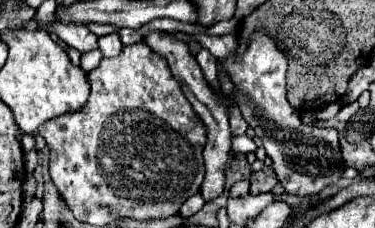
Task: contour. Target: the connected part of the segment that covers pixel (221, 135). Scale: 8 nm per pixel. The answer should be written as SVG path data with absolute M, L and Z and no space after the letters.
M155 30L155 32L149 32L143 42L147 46L151 46L151 50L155 50L157 54L161 54L167 62L169 62L169 68L171 68L171 74L173 78L179 82L185 98L191 102L193 110L197 112L197 116L203 120L203 124L207 126L207 146L203 150L203 158L205 158L205 180L201 184L201 194L205 200L213 200L217 198L221 192L223 192L223 186L225 186L225 160L227 160L227 152L231 150L231 132L229 132L229 118L227 118L227 112L223 110L223 106L219 106L219 100L217 96L213 96L211 92L211 86L205 82L203 78L203 72L195 60L195 56L189 52L189 46L175 38L175 34L171 32L161 32L161 30Z

